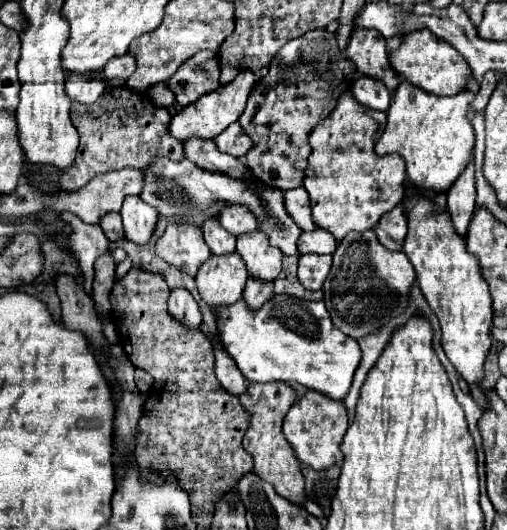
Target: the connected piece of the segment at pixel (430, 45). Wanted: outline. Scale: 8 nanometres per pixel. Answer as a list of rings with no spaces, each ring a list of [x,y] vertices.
[[[427,29],[413,31],[401,37],[401,47],[393,51],[389,59],[391,59],[391,67],[399,75],[403,75],[405,81],[433,95],[457,95],[463,89],[467,89],[467,81],[473,75],[463,55],[459,55],[449,43],[445,43],[443,39],[437,39],[437,35],[433,35]]]

